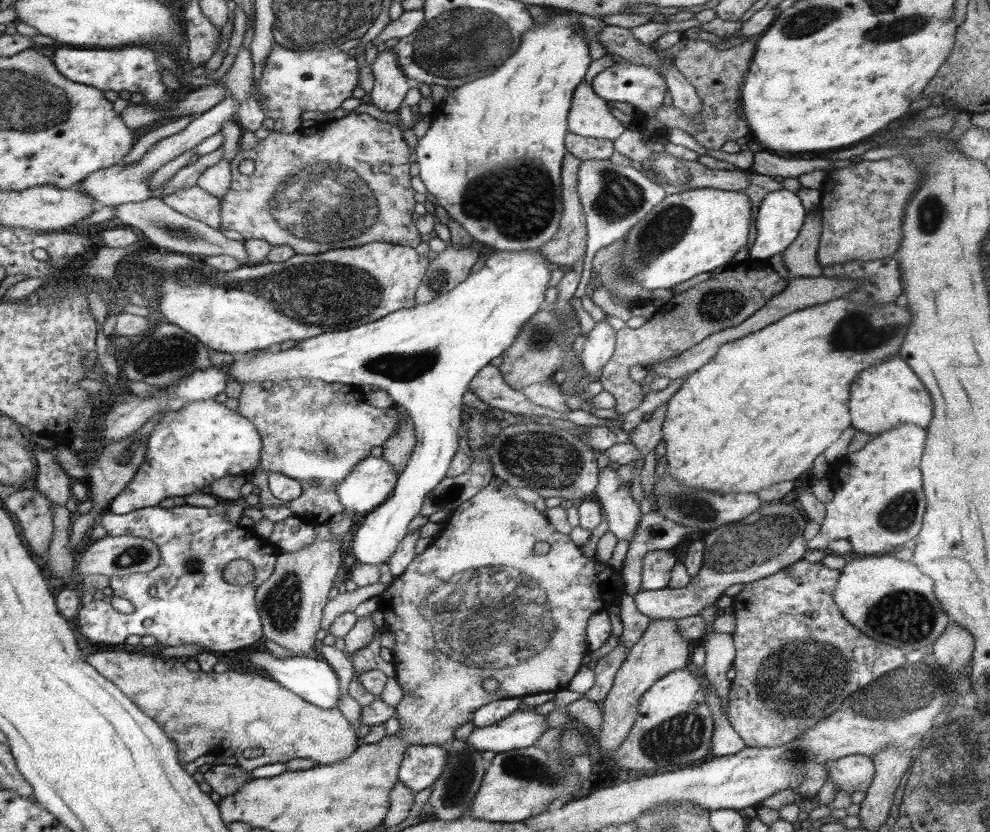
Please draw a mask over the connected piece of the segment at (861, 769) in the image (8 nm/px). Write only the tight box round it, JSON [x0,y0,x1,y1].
[827,756,875,794]

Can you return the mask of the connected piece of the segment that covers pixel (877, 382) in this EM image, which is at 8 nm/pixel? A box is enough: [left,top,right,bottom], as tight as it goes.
[849,352,931,436]

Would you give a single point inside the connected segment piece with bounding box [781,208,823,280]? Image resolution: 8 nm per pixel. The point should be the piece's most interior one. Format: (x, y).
(800, 259)

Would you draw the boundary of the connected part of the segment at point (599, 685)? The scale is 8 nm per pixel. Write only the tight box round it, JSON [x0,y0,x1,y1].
[585,640,629,706]

